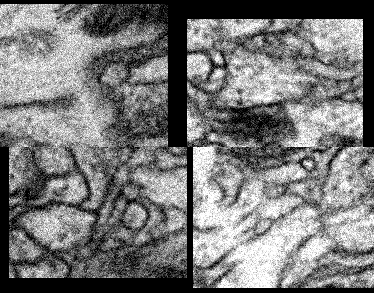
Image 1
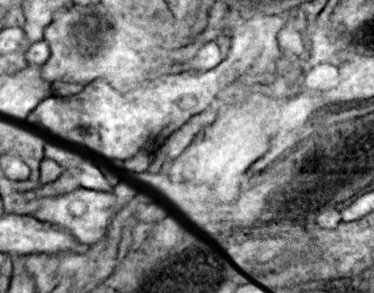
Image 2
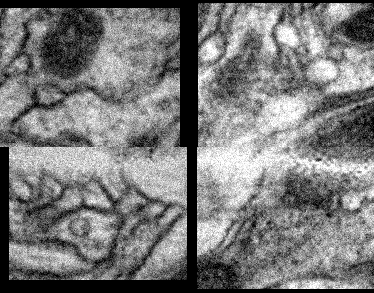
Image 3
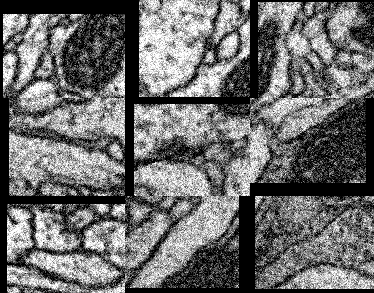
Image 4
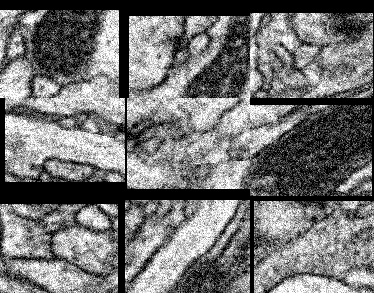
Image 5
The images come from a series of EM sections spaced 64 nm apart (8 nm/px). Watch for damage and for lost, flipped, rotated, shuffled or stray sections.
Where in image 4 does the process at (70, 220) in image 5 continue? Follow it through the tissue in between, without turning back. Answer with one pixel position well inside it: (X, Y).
(83, 216)

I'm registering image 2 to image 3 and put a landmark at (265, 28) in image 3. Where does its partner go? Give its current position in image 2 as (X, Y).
(269, 33)

